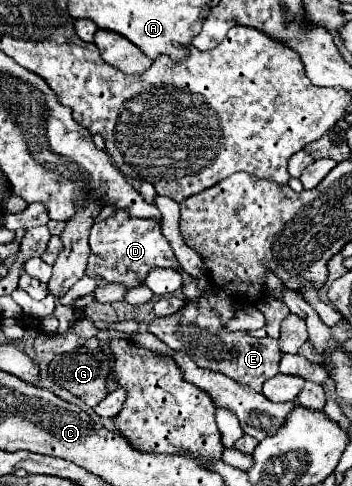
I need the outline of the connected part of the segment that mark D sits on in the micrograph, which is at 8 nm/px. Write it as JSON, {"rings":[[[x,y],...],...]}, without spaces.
{"rings":[[[112,213],[108,219],[96,221],[90,233],[90,249],[92,253],[88,259],[86,275],[106,283],[120,283],[126,289],[140,287],[152,269],[178,267],[178,261],[160,231],[160,223],[126,217],[126,213]]]}

